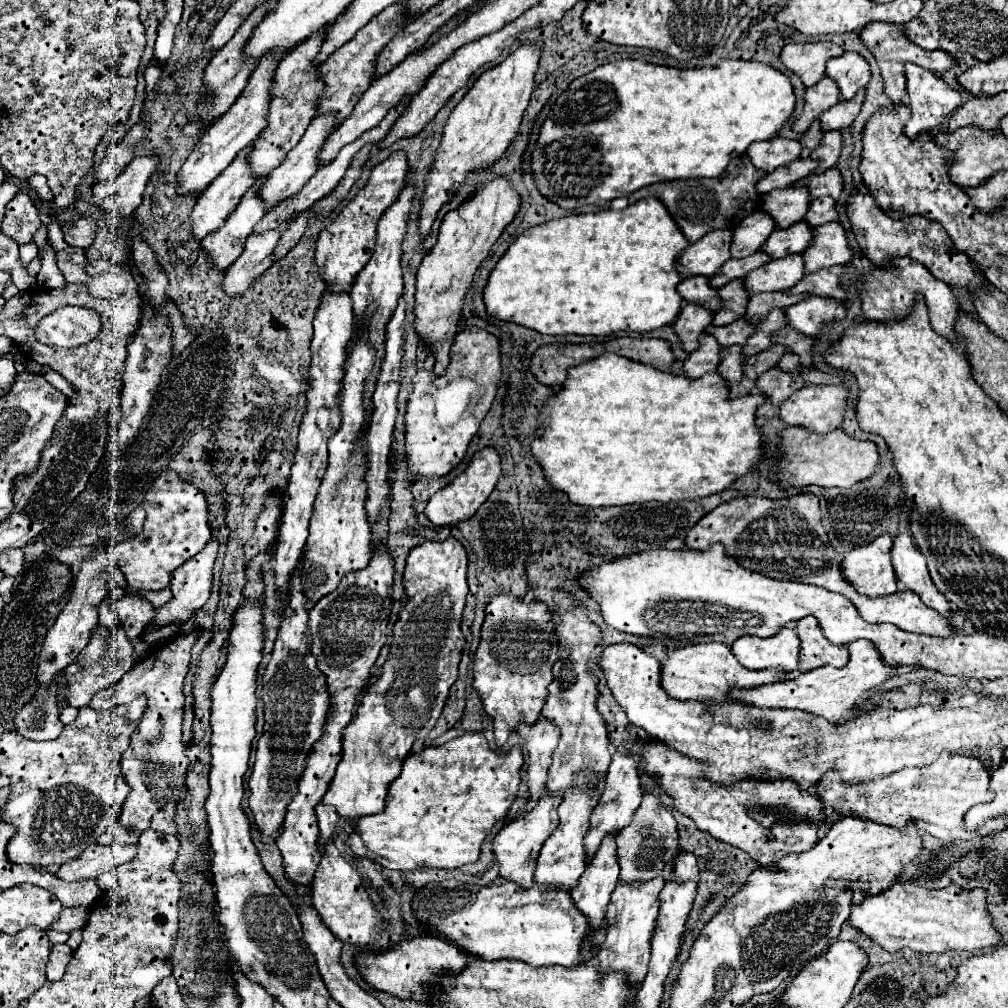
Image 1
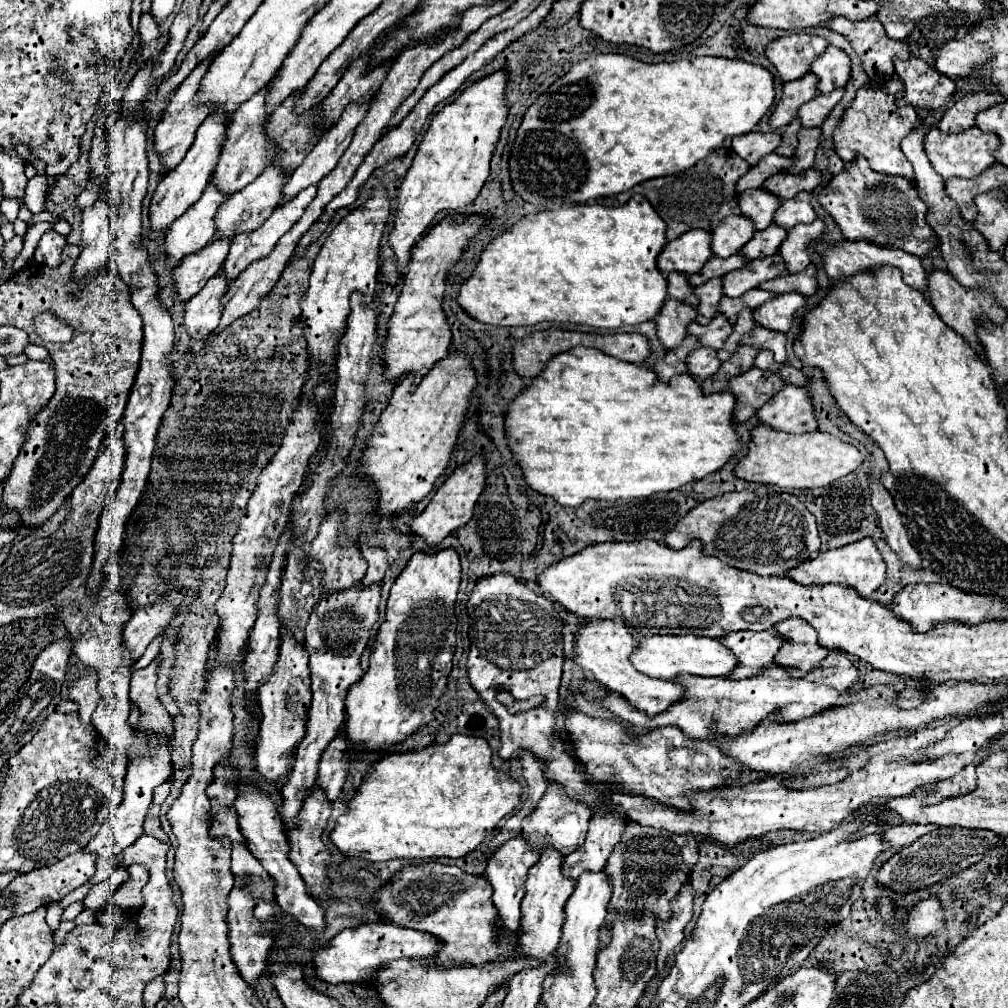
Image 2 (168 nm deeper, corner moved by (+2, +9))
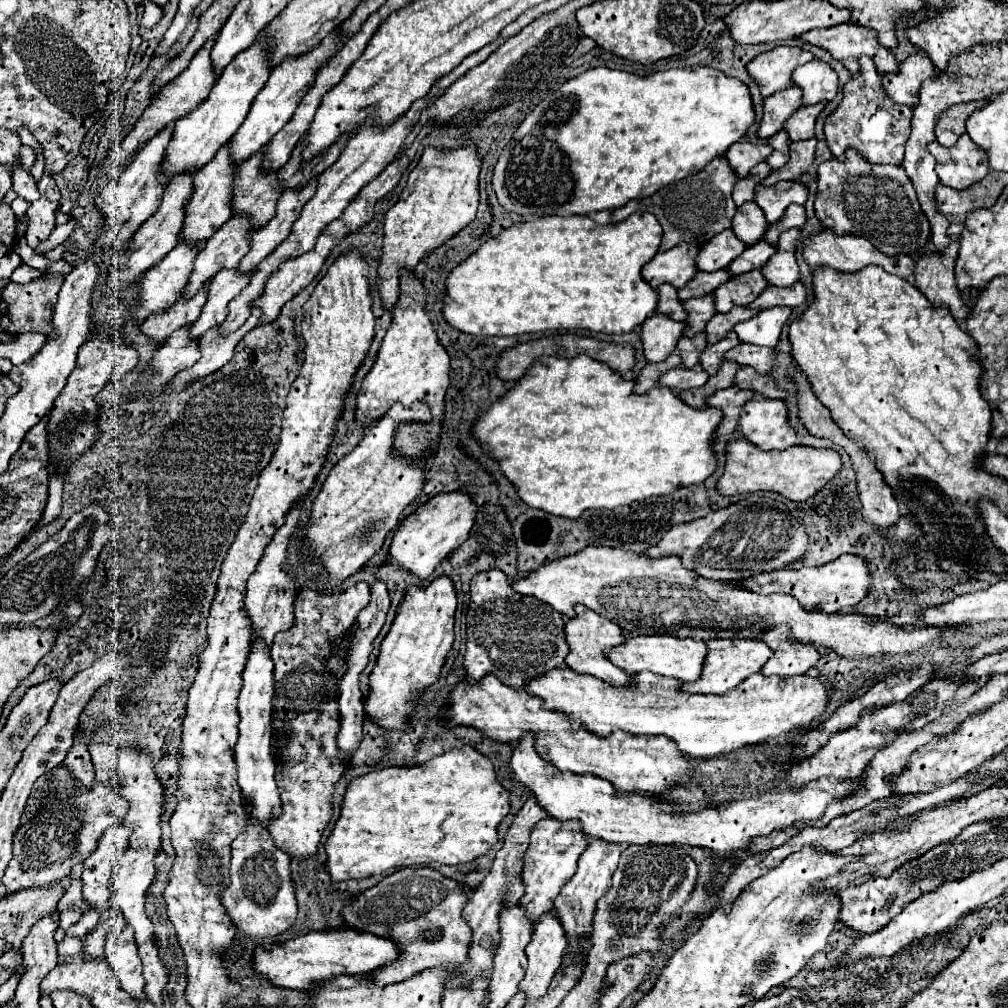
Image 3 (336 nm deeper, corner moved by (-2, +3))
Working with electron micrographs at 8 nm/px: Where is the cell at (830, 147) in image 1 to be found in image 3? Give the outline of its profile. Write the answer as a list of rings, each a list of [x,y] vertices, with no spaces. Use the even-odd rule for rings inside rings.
[[[816,138],[792,142],[790,144],[790,160],[782,168],[772,170],[764,180],[760,180],[760,184],[774,186],[778,180],[796,180],[812,164],[814,148],[816,148]]]

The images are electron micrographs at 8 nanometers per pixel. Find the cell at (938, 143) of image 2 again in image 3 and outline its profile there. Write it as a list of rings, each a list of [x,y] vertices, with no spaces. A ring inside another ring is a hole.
[[[962,134],[952,148],[932,142],[928,144],[928,152],[936,158],[940,184],[948,188],[964,190],[988,174],[988,158],[984,158],[984,150],[976,150],[968,134]]]

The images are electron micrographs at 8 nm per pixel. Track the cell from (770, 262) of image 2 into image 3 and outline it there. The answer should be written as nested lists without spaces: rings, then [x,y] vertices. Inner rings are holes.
[[[750,270],[740,276],[732,276],[724,286],[714,292],[716,312],[730,312],[736,306],[748,306],[768,286],[760,270]]]

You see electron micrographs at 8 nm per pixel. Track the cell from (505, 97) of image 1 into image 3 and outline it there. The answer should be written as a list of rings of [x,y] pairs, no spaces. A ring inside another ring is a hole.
[[[472,146],[450,152],[438,148],[424,150],[420,162],[408,176],[408,184],[402,190],[400,200],[384,216],[382,258],[376,280],[384,310],[392,310],[398,300],[398,272],[402,268],[414,270],[428,252],[448,242],[476,218],[480,168],[482,160]]]

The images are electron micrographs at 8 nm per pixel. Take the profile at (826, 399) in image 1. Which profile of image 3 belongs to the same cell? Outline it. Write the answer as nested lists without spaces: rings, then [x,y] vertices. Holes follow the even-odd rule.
[[[754,398],[746,402],[738,422],[740,434],[760,450],[786,450],[796,444],[796,432],[786,418],[782,400]]]

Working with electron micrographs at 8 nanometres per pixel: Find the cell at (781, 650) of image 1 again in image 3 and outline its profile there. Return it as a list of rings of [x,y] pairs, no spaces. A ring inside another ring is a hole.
[[[730,638],[730,640],[710,640],[706,642],[708,654],[704,660],[702,674],[696,682],[682,684],[680,690],[686,694],[724,694],[744,682],[750,674],[760,672],[766,660],[772,656],[772,650],[760,640],[742,640],[742,638]]]

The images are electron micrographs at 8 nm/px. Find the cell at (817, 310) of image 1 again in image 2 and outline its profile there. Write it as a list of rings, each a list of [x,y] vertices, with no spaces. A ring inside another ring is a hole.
[[[798,292],[780,294],[780,296],[768,300],[766,304],[762,304],[760,308],[756,308],[754,316],[760,326],[766,326],[770,330],[788,332],[794,322],[794,314],[800,308],[804,308],[804,304],[806,304],[806,296],[802,296]]]

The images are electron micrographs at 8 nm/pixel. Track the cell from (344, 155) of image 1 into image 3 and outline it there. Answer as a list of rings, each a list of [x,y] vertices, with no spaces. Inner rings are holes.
[[[222,270],[212,278],[208,286],[208,300],[202,306],[200,318],[190,328],[190,338],[198,340],[208,332],[210,328],[224,322],[224,314],[228,314],[228,302],[240,294],[240,290],[246,286],[248,278],[252,274],[236,274],[236,270]]]

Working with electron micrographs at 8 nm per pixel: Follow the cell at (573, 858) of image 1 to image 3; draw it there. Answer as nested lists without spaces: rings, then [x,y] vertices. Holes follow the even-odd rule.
[[[552,912],[544,914],[534,928],[532,940],[526,946],[526,978],[520,982],[520,990],[526,992],[526,998],[540,998],[546,994],[552,976],[562,964],[562,954],[566,948],[566,938],[562,926]]]

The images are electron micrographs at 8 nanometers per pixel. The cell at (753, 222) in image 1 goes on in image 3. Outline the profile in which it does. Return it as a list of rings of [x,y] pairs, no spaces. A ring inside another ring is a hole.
[[[724,230],[700,248],[696,256],[696,270],[702,270],[702,272],[724,270],[736,256],[742,254],[742,250],[744,250],[744,244],[732,234],[732,230]]]

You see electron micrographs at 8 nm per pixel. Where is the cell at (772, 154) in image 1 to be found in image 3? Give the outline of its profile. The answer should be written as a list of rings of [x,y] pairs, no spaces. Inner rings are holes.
[[[736,142],[726,150],[728,164],[732,166],[734,174],[738,178],[744,178],[752,166],[758,162],[764,162],[766,156],[772,152],[772,148],[762,142],[762,144],[752,144],[752,142]]]

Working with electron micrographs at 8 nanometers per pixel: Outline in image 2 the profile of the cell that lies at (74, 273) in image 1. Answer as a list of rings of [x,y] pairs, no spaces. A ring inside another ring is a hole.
[[[48,230],[48,232],[44,232],[44,236],[38,242],[38,248],[34,252],[34,260],[38,264],[58,268],[62,264],[62,250],[66,248],[66,244],[68,244],[66,236],[58,234],[54,230]]]

